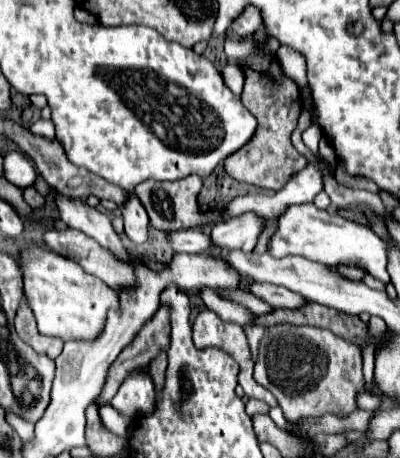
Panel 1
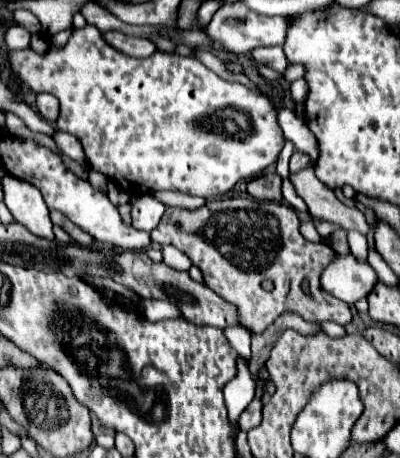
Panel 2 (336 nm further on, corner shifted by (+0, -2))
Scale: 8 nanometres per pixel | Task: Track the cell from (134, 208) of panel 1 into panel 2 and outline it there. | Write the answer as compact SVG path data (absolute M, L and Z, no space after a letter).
M140 195L130 197L130 209L132 209L132 227L152 231L160 217L164 215L164 203L158 201L154 195Z

